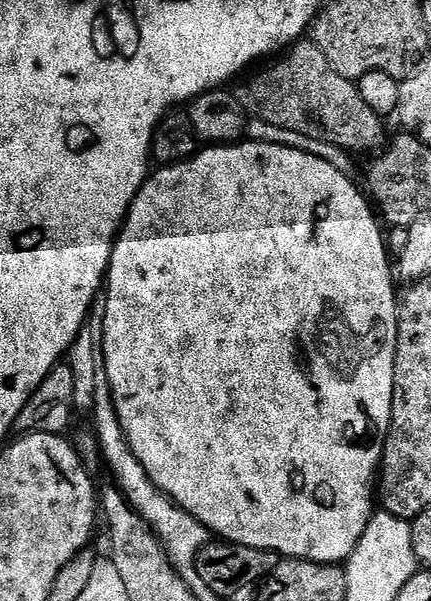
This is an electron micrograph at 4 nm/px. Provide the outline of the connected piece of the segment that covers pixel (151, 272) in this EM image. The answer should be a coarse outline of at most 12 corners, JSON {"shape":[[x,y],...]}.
{"shape":[[150,172],[103,286],[143,471],[348,561],[398,290],[349,175]]}

